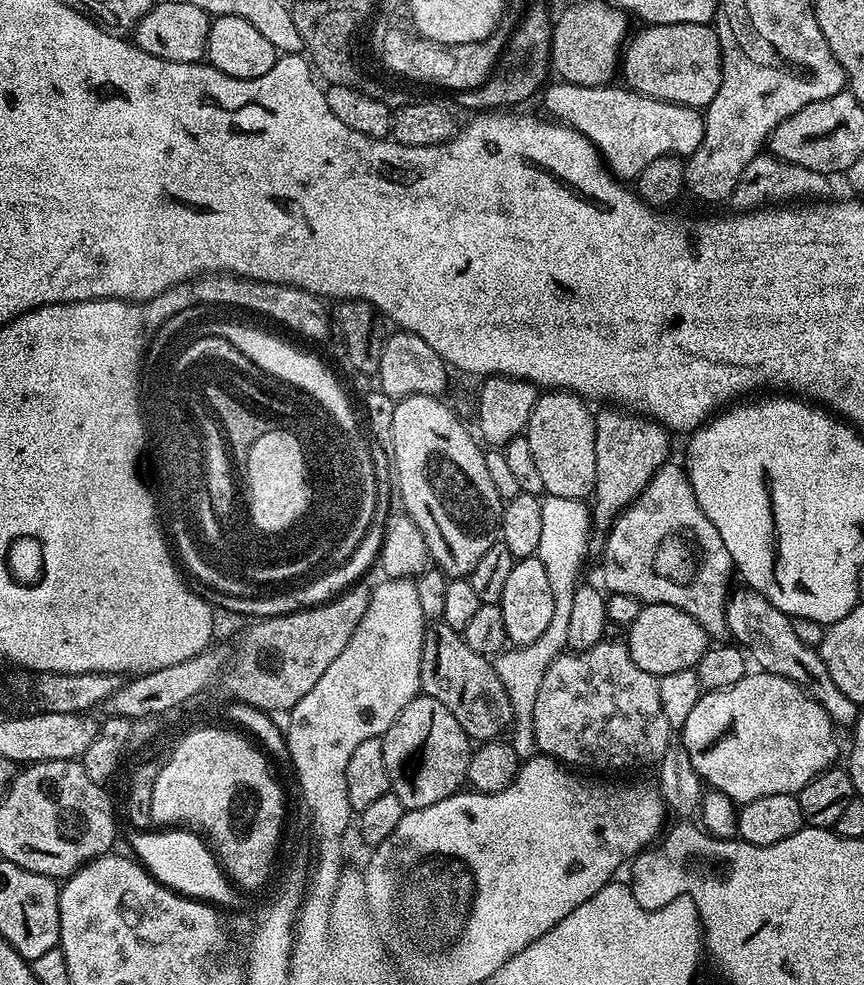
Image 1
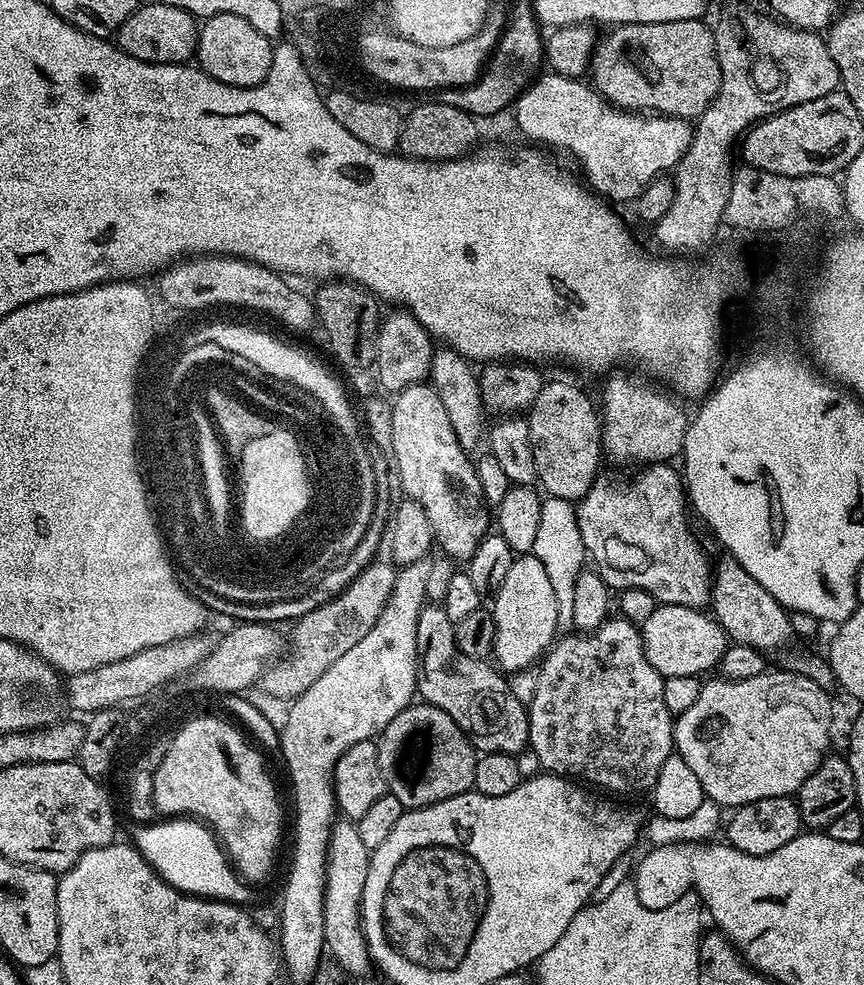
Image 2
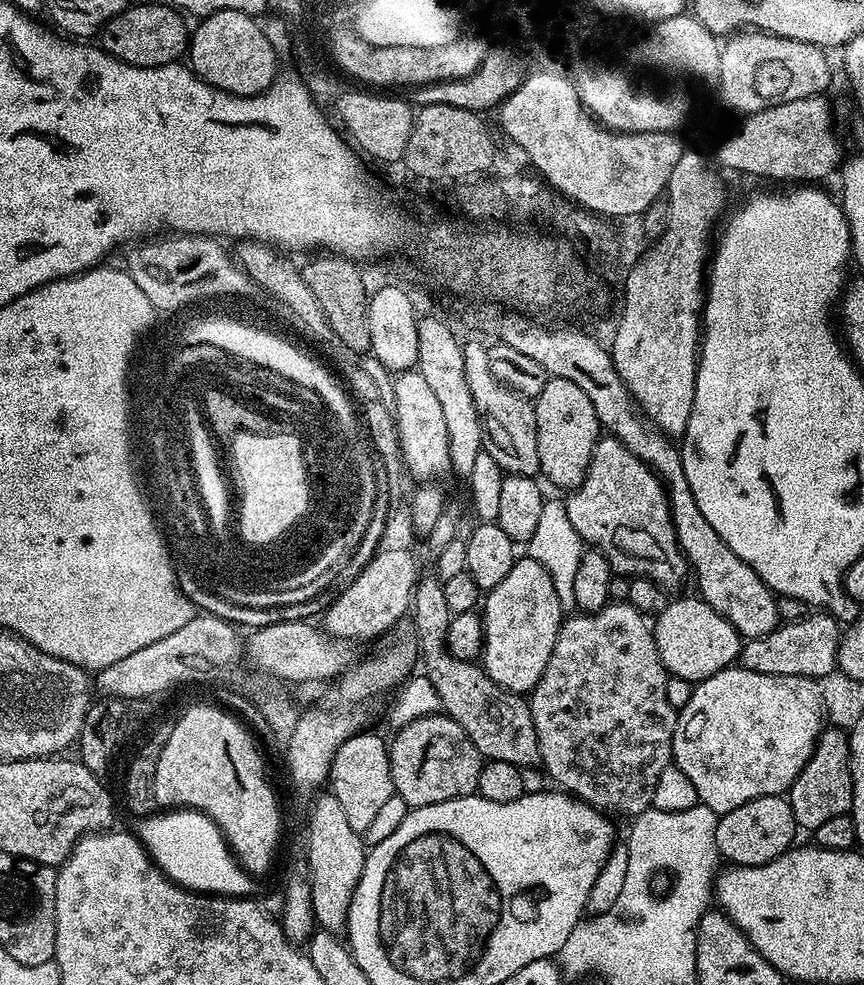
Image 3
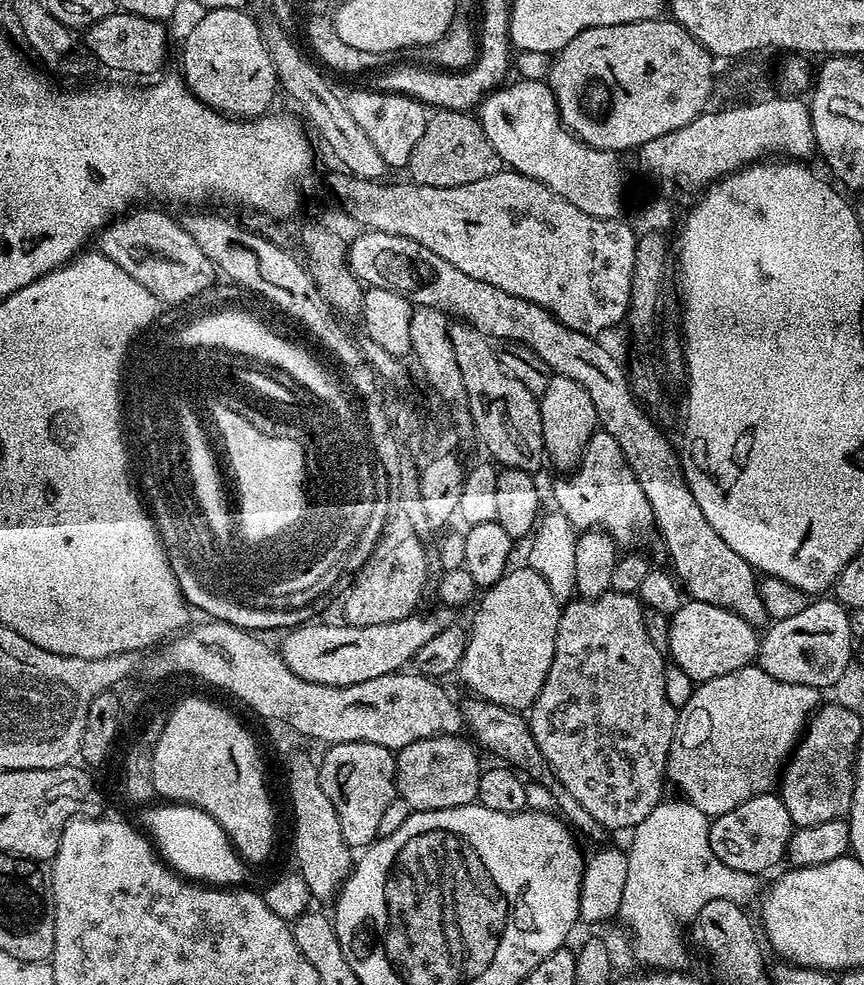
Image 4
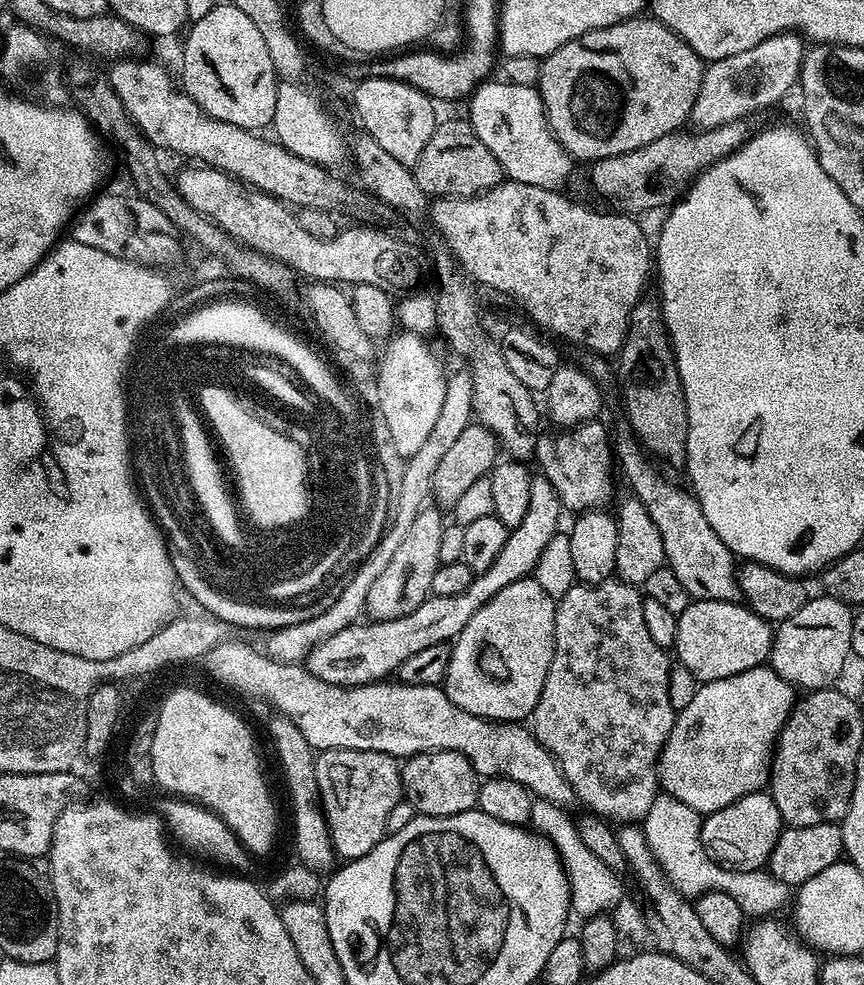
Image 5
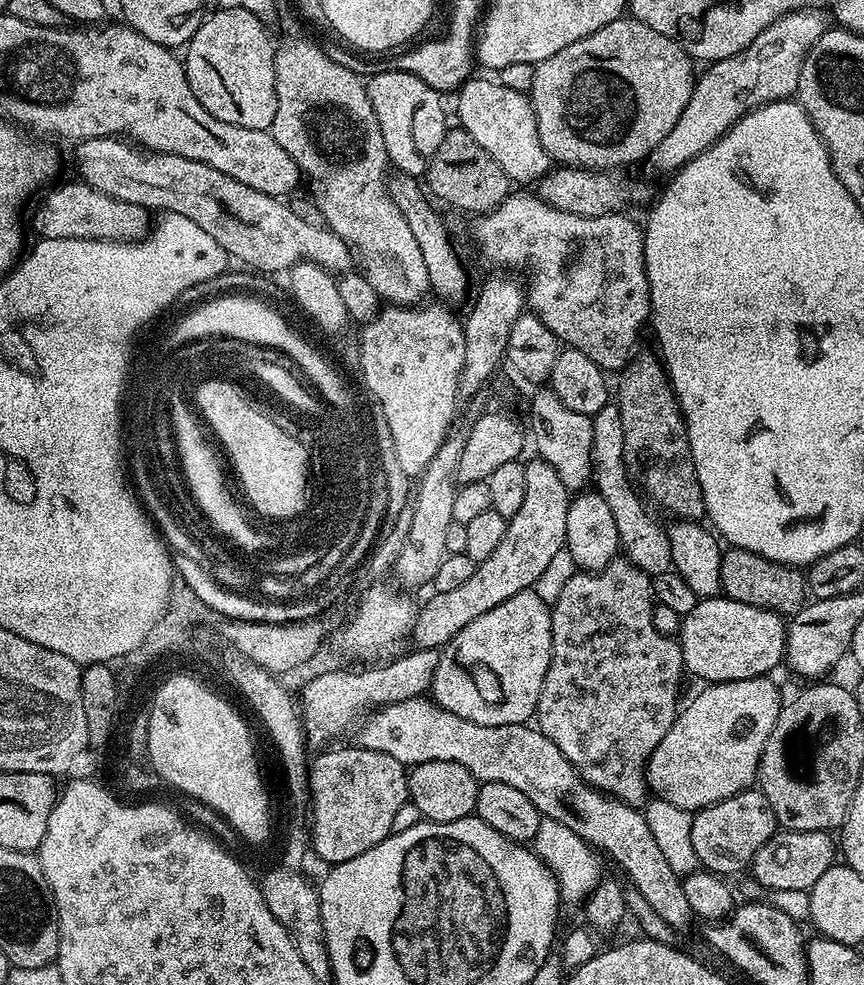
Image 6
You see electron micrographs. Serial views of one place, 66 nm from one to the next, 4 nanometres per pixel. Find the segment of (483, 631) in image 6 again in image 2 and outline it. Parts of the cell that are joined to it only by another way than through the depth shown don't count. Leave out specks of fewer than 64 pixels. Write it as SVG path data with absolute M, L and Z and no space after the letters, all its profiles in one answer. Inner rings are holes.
M517 555L506 578L502 578L502 586L496 588L494 599L496 601L490 604L490 611L494 618L495 663L508 674L531 669L558 636L558 599L546 574L546 566L542 566L534 555Z

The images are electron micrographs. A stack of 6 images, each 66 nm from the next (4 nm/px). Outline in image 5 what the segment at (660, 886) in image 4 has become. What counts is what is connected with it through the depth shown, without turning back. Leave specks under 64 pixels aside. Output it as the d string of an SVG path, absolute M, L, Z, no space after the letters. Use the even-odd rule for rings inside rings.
M667 794L657 795L654 806L650 806L642 822L650 850L654 850L668 881L682 895L695 898L704 892L725 892L730 894L730 898L734 898L734 902L738 902L738 906L742 906L744 913L752 915L753 912L753 917L756 918L768 918L779 913L776 912L779 908L784 908L787 904L789 907L789 885L778 882L778 878L774 878L767 870L739 872L733 868L723 868L709 858L702 846L701 823L701 813L686 806L686 802L678 802L678 798Z

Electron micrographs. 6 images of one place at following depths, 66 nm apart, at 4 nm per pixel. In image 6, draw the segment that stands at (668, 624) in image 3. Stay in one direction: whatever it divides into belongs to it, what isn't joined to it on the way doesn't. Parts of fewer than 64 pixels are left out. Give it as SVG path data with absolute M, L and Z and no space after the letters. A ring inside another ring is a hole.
M721 594L697 599L694 610L679 623L678 639L687 675L704 680L700 682L721 684L768 676L785 659L788 629L779 612L730 600Z

